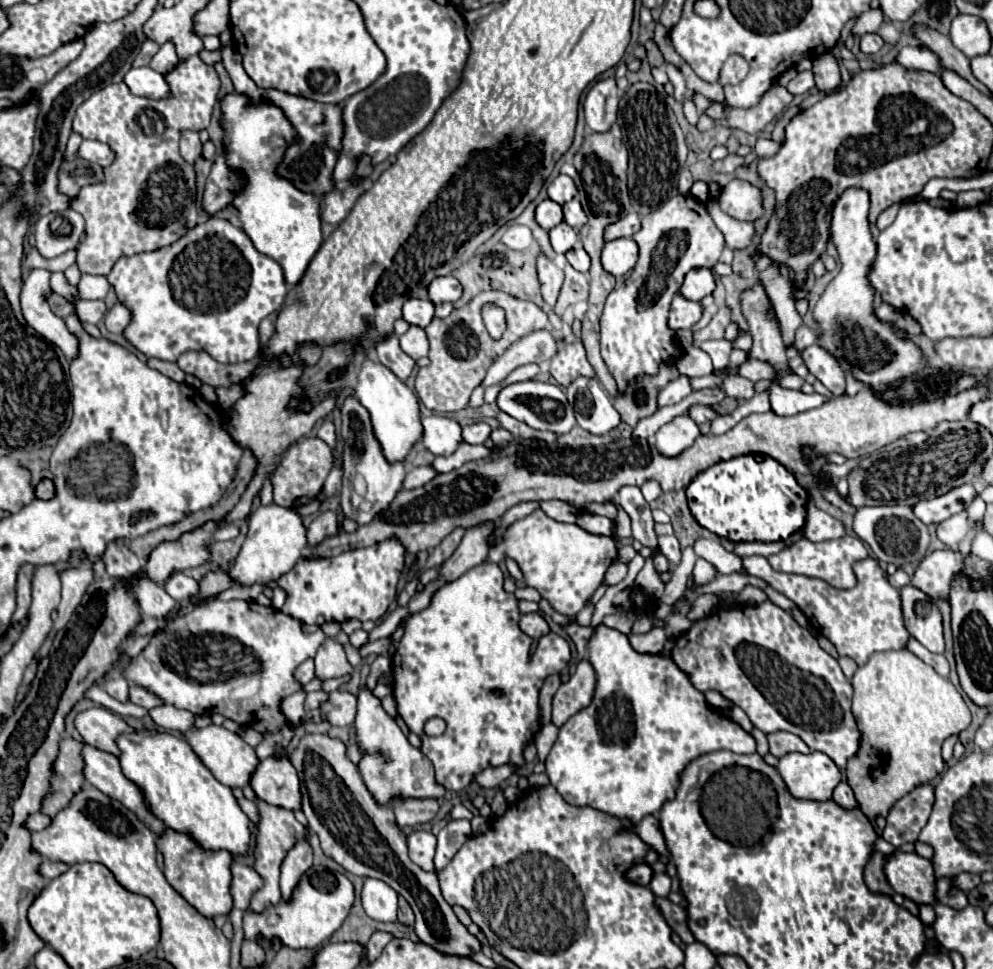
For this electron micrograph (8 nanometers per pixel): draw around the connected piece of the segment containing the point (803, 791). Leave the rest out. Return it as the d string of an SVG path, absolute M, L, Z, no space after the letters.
M822 752L786 754L780 758L778 772L794 798L818 802L830 800L836 784L842 780L840 768Z

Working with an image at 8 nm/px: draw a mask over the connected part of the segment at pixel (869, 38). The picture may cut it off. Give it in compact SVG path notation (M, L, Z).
M864 34L860 38L860 50L864 54L876 54L884 46L884 40L878 34Z

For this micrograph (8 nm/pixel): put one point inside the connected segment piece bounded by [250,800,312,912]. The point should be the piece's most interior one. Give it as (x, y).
(278, 830)

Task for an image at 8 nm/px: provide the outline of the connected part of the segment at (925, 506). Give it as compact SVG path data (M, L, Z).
M964 484L960 488L952 488L952 492L946 492L944 496L936 496L936 500L920 500L920 504L912 506L912 512L926 526L940 524L942 520L950 518L952 514L966 510L974 496L976 496L976 490L968 484Z

